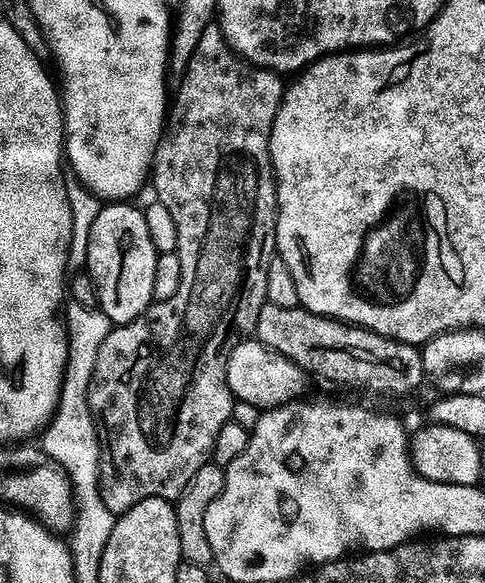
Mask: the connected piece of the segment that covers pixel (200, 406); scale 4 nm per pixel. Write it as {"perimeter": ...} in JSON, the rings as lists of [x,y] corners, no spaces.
{"perimeter":[[[212,23],[209,24],[207,28],[203,30],[203,34],[200,35],[199,42],[196,43],[195,52],[191,54],[190,61],[187,62],[186,73],[183,74],[182,78],[182,85],[172,97],[171,107],[167,112],[167,127],[161,137],[161,141],[157,147],[157,153],[153,159],[151,188],[153,184],[154,190],[157,191],[157,196],[155,196],[156,203],[167,206],[167,210],[171,210],[171,218],[175,221],[175,226],[179,230],[179,242],[177,243],[176,250],[177,257],[179,258],[179,270],[181,271],[179,274],[179,288],[175,290],[175,294],[171,294],[171,298],[159,300],[150,304],[143,314],[139,314],[131,322],[110,327],[107,338],[103,338],[103,344],[99,346],[99,354],[95,357],[95,368],[91,370],[91,380],[87,386],[87,406],[91,412],[91,418],[97,427],[97,442],[101,447],[101,456],[99,457],[99,464],[97,466],[97,469],[99,470],[99,482],[97,485],[99,486],[99,494],[103,498],[103,506],[107,506],[107,510],[111,510],[115,514],[131,510],[131,506],[135,506],[135,502],[143,502],[143,498],[163,498],[164,500],[176,501],[178,494],[183,490],[183,486],[187,486],[187,482],[191,482],[191,477],[195,475],[195,470],[199,470],[199,466],[210,463],[213,447],[215,446],[215,438],[219,438],[219,430],[223,430],[223,426],[230,423],[233,419],[233,402],[235,397],[232,390],[229,388],[227,370],[225,367],[229,361],[231,350],[256,329],[259,310],[267,303],[265,298],[265,295],[267,294],[267,251],[265,252],[265,247],[267,247],[268,244],[270,247],[271,241],[277,234],[277,181],[273,179],[273,163],[269,157],[269,131],[275,122],[275,114],[281,105],[281,94],[283,91],[283,83],[281,84],[281,80],[282,77],[278,75],[278,73],[271,72],[268,68],[252,67],[249,61],[241,59],[241,57],[230,48],[229,43],[225,41],[225,35],[221,33],[220,27],[218,27],[216,23]]]}

